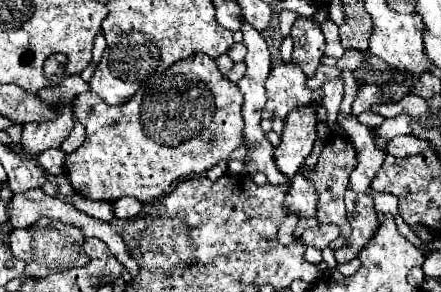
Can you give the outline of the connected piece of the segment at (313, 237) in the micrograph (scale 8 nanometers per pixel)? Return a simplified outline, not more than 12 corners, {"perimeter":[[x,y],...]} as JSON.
{"perimeter":[[318,223],[302,233],[302,241],[324,249],[340,235],[338,225]]}

